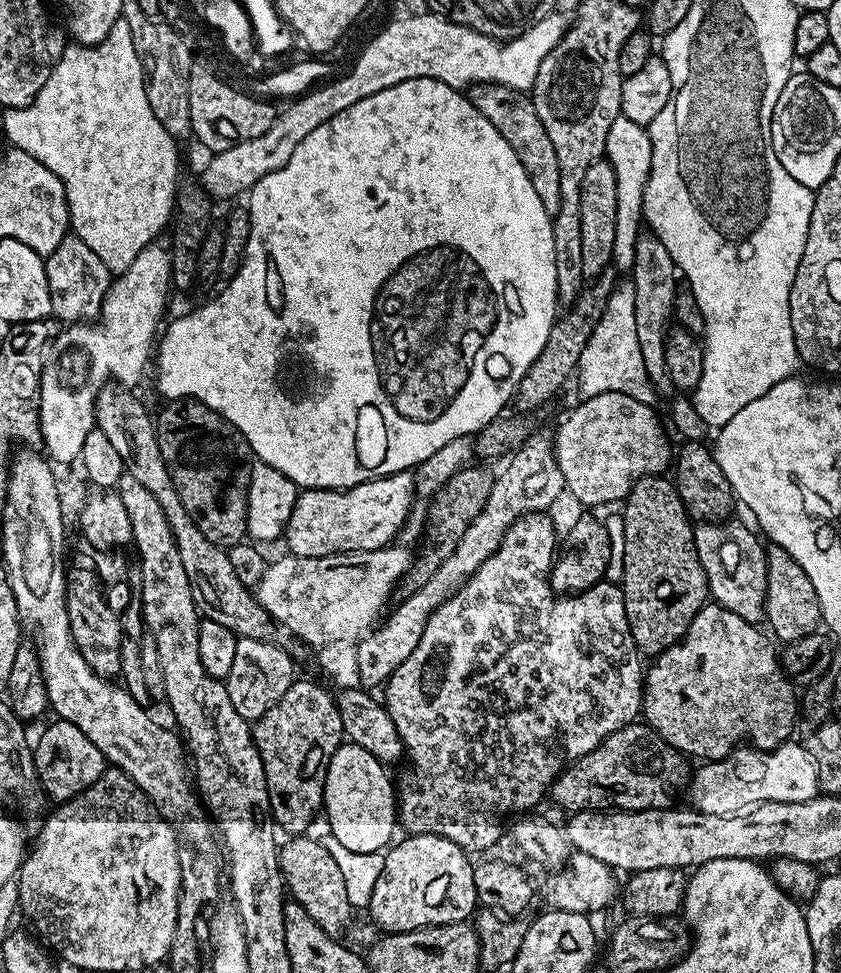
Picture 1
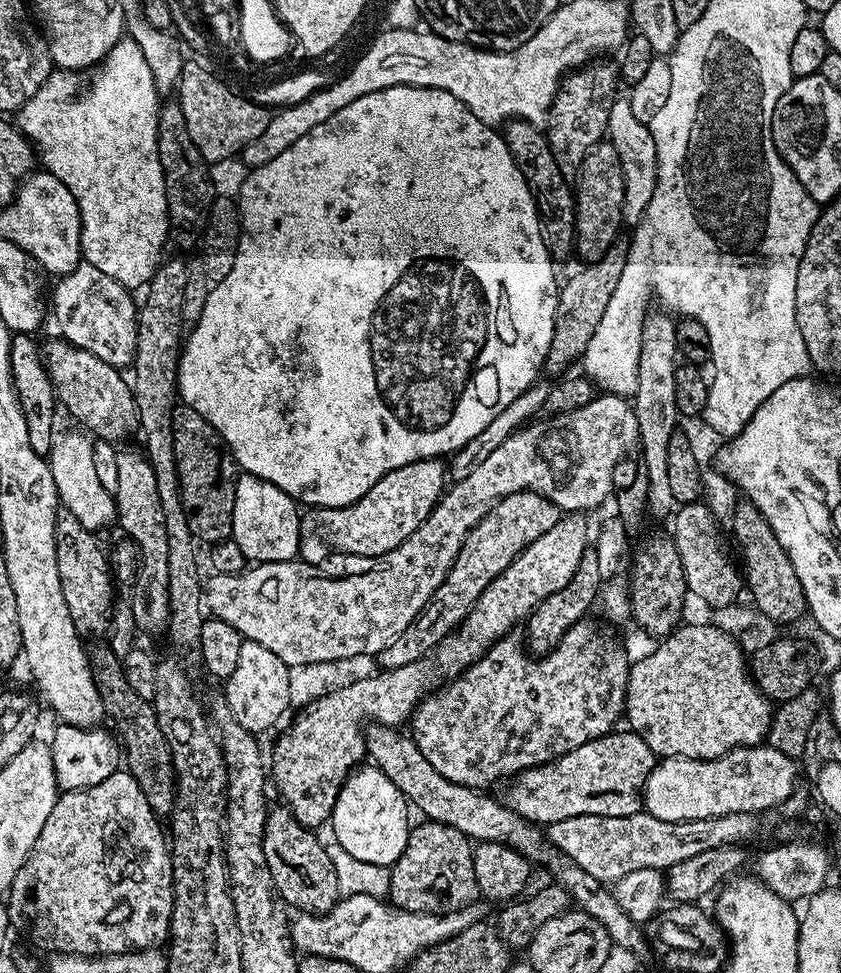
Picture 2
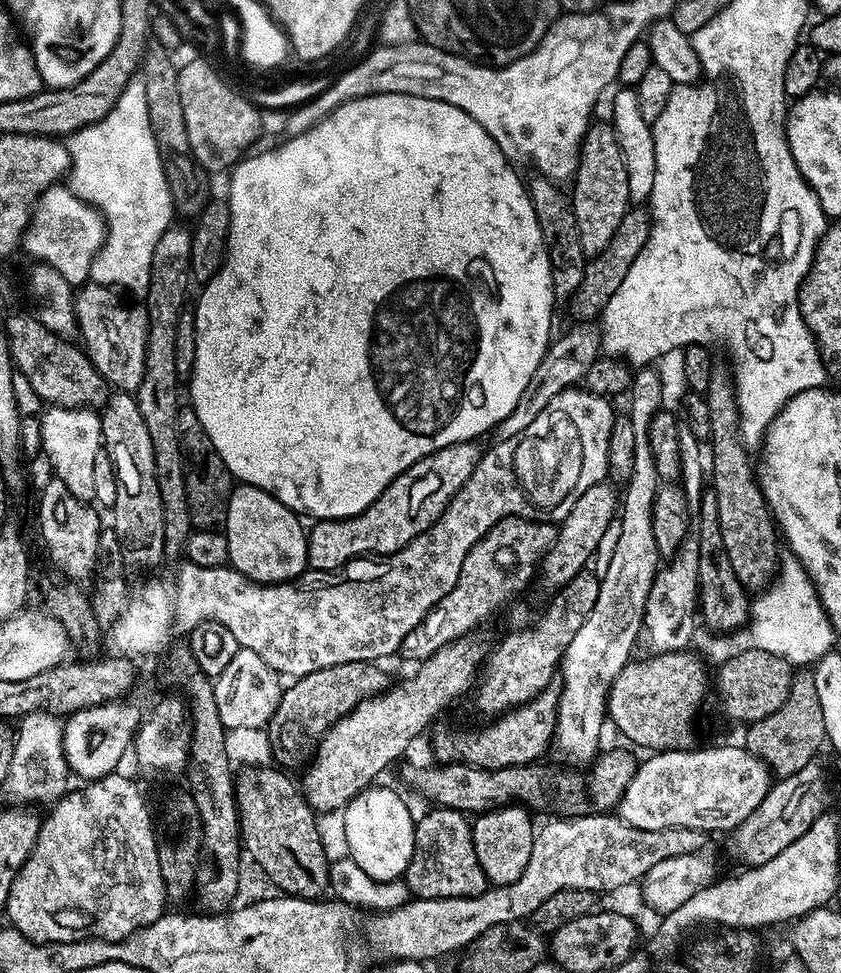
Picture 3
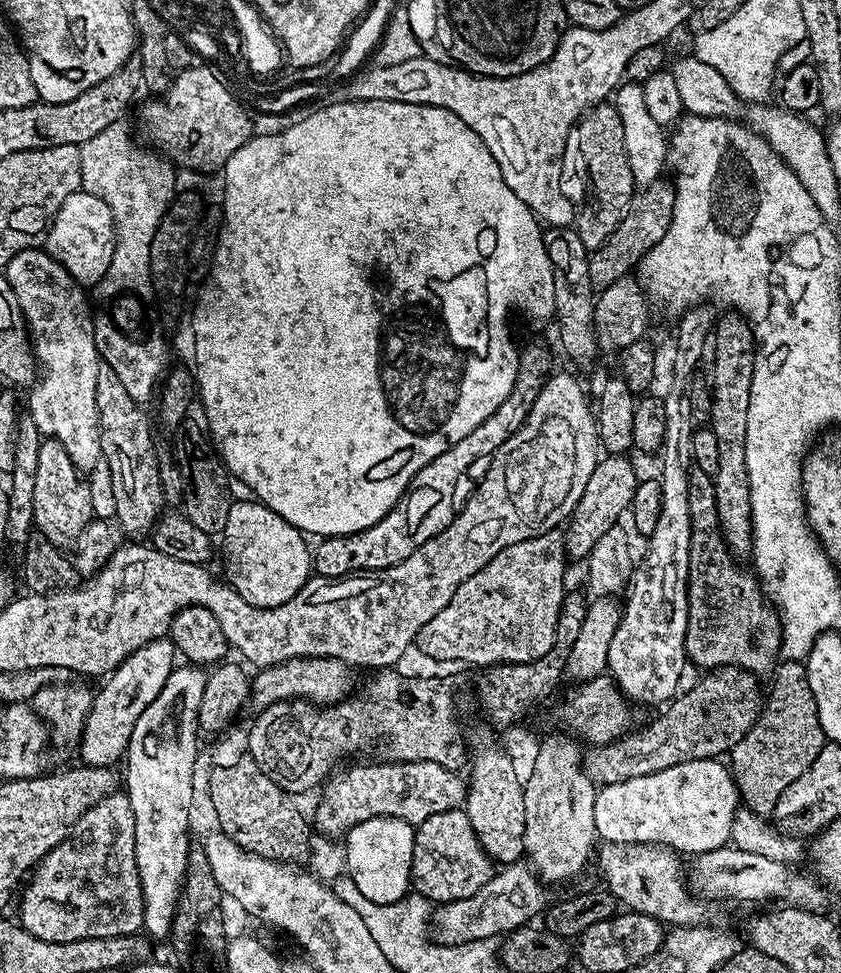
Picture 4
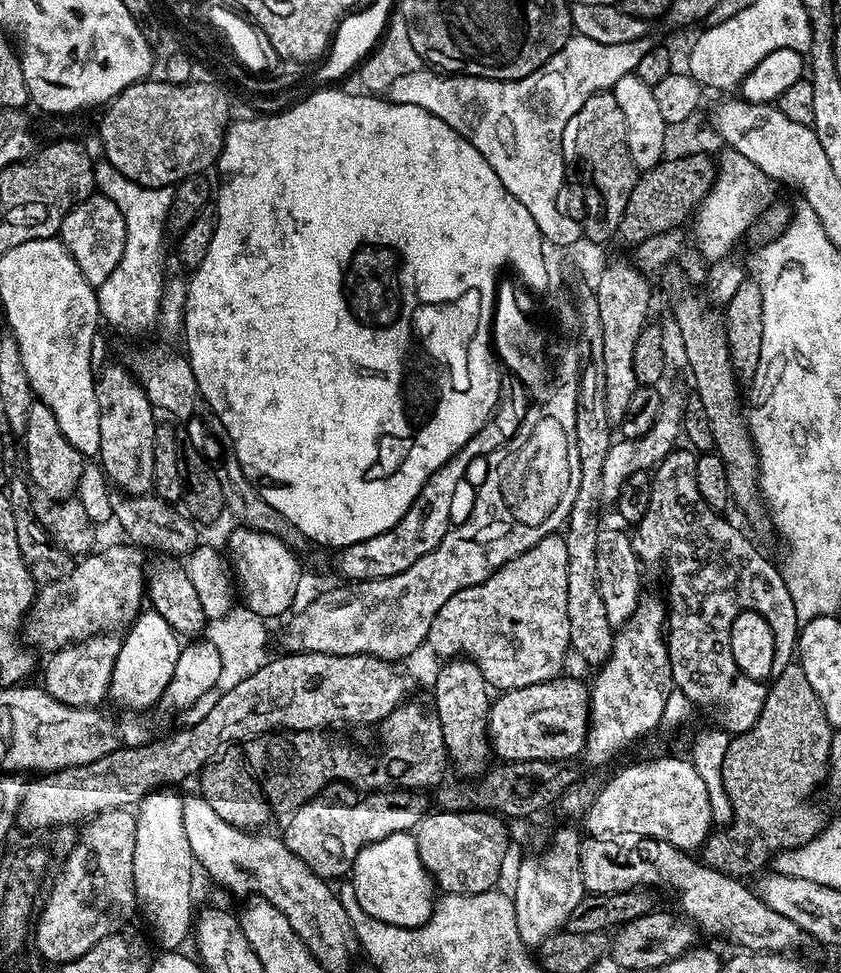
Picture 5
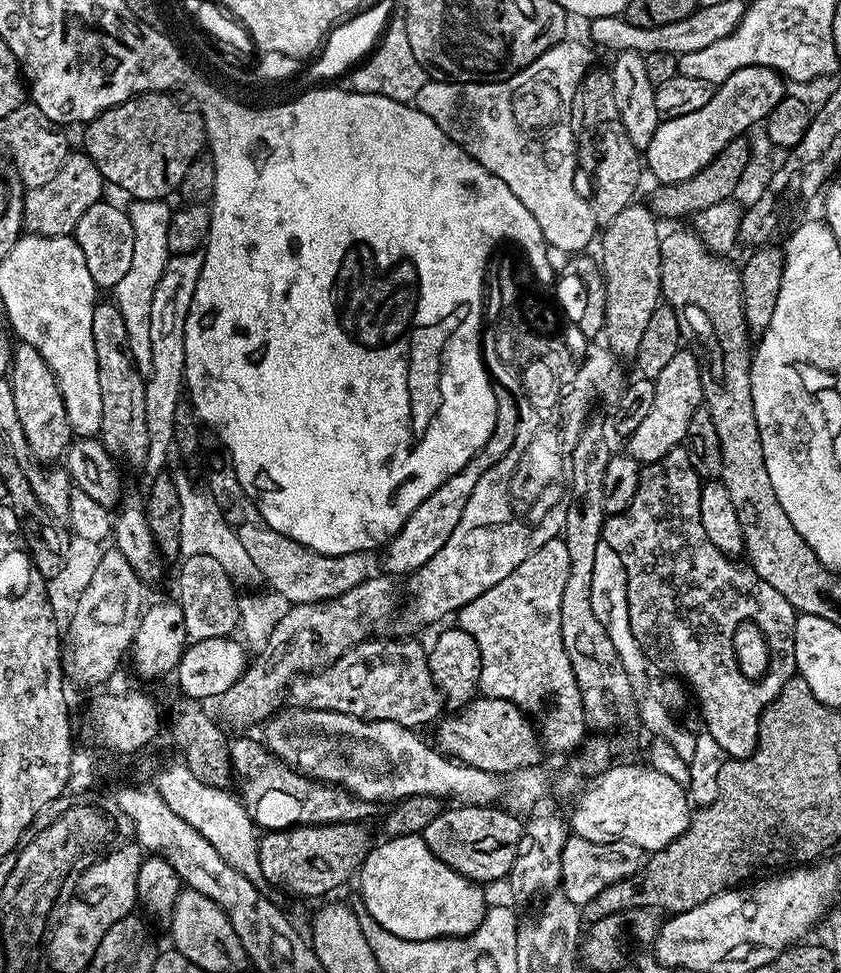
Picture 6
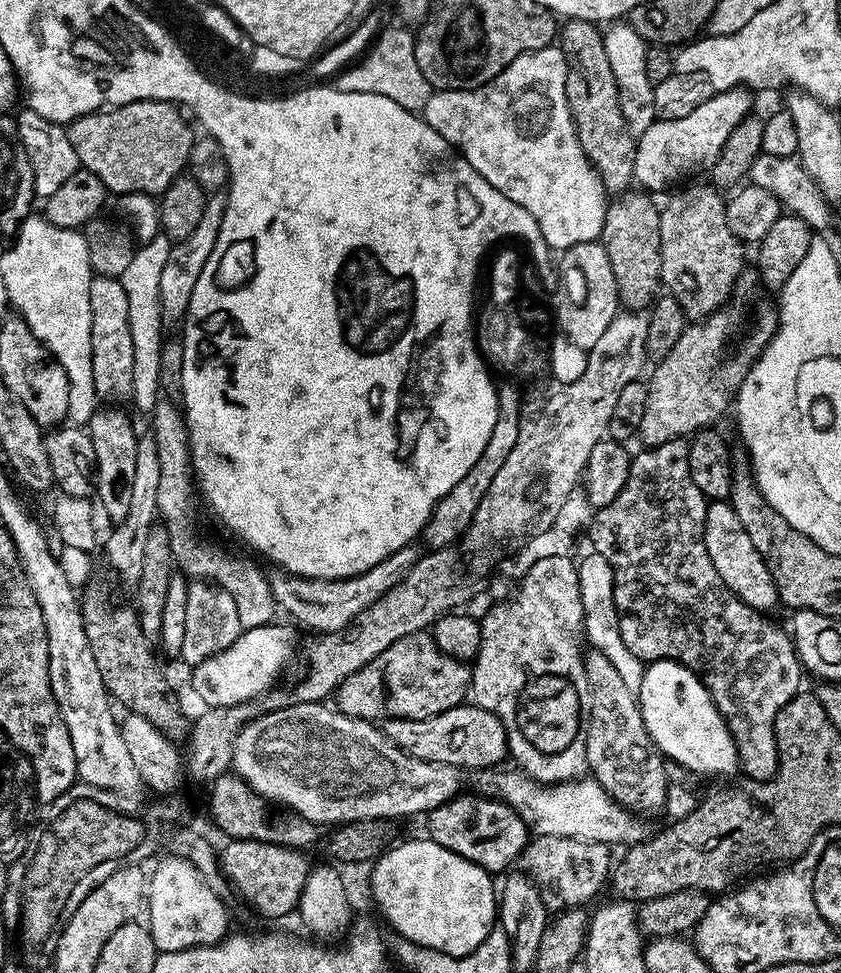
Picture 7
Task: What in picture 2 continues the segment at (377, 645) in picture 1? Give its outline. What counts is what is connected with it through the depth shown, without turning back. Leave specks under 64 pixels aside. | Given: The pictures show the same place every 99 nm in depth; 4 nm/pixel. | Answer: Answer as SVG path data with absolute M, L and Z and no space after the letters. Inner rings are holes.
M515 492L502 498L502 502L498 502L498 506L494 506L494 510L490 510L490 514L486 514L486 518L482 518L482 522L478 522L474 530L470 530L466 542L462 542L462 550L458 550L458 558L448 571L447 578L442 586L438 586L416 621L400 635L400 639L390 642L386 650L379 652L379 667L385 669L410 666L410 662L428 655L442 642L442 638L460 627L468 616L468 611L476 605L476 599L482 594L482 590L486 590L486 586L490 586L490 582L494 582L494 578L498 578L498 574L502 574L506 566L514 562L514 558L522 555L526 546L534 542L534 538L542 538L542 534L546 534L550 526L557 524L561 515L559 506L551 504L545 496L540 496L537 492Z

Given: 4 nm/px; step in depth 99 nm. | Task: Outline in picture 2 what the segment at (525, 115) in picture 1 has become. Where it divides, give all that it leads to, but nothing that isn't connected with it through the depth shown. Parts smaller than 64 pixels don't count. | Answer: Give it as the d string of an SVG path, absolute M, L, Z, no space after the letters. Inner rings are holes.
M518 119L507 121L502 135L522 178L536 197L536 213L540 215L540 233L542 242L546 242L546 250L556 262L568 255L571 257L576 247L576 198L570 191L569 177L562 174L552 147L548 145L547 135L537 125Z

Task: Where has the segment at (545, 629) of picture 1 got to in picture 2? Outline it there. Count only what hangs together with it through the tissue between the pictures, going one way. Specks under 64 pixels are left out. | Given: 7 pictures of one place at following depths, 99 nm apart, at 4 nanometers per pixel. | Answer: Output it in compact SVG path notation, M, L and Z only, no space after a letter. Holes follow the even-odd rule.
M592 618L579 620L577 624L570 626L570 630L564 635L563 640L551 652L541 655L539 658L533 658L529 655L525 645L523 643L516 644L514 637L515 635L509 634L503 640L499 640L485 654L483 659L471 664L461 676L457 676L455 680L445 683L439 690L425 696L420 701L420 705L416 707L415 712L412 713L410 735L415 740L418 750L422 750L422 754L426 754L426 762L430 762L430 766L434 766L434 770L438 770L438 774L442 774L442 778L446 778L450 782L477 790L491 789L491 784L498 783L503 776L508 776L507 778L515 777L527 768L536 768L539 764L548 764L550 761L558 759L562 754L566 754L586 742L596 740L600 736L607 736L619 725L616 724L619 720L621 723L622 717L625 715L628 699L628 674L630 671L628 652L614 637L607 636L592 621Z

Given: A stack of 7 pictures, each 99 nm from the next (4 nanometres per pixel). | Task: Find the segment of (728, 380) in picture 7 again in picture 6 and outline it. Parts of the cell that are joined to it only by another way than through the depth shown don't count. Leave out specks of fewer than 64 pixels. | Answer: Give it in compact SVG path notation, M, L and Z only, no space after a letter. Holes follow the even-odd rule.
M681 350L670 358L670 366L662 370L655 378L656 393L654 394L654 406L650 406L650 411L646 414L646 419L626 438L627 455L639 460L641 465L653 464L660 460L672 448L681 447L685 443L687 434L687 423L691 420L696 408L701 407L704 399L703 387L694 375L692 376L692 364L688 361L689 353Z

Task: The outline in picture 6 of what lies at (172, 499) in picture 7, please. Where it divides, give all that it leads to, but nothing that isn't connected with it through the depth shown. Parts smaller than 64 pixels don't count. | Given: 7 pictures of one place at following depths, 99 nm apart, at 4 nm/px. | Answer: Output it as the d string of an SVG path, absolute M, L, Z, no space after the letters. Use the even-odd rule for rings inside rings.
M184 472L175 473L173 480L175 482L175 489L178 490L179 505L182 513L181 541L179 543L181 555L185 557L193 556L194 554L207 554L210 558L215 558L221 563L222 568L226 574L229 574L233 584L242 588L243 586L252 586L248 588L257 587L254 585L257 583L260 584L263 581L262 574L244 549L234 529L226 522L224 516L222 516L222 512L220 512L219 507L207 487L203 485L196 486L195 482Z

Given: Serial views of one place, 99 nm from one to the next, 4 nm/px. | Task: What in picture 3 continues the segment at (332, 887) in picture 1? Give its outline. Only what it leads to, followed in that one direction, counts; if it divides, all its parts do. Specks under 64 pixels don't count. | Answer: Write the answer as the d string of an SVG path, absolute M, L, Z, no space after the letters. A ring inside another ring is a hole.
M274 766L267 767L241 767L239 771L235 773L234 776L234 793L236 798L236 810L238 813L240 821L240 843L242 845L243 851L248 852L252 855L252 860L277 884L279 891L281 893L287 894L289 896L297 896L303 900L319 900L329 891L328 887L328 870L330 867L330 856L324 853L324 844L320 841L320 828L316 825L316 820L318 820L317 813L312 811L307 802L304 800L304 793L296 784L291 780L289 773L284 770L279 770Z

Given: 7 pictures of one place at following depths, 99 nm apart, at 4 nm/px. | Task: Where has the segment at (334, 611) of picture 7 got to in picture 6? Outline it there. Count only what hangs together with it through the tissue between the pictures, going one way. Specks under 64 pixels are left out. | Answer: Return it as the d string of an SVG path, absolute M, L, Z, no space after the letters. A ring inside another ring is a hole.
M224 464L206 481L206 487L226 522L238 535L244 549L262 574L263 581L275 592L285 596L291 605L313 604L338 598L358 586L370 575L368 556L359 552L327 556L303 547L293 539L274 530L264 519L254 501L246 494L231 465Z

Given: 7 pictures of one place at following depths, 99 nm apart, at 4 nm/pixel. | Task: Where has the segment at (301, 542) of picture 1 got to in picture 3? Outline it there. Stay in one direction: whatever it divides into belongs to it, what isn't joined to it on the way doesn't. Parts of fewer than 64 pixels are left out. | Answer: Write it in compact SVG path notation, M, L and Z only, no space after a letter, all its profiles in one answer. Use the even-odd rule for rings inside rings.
M479 443L451 444L410 466L362 514L345 520L318 520L307 529L308 568L333 572L343 564L371 554L383 558L405 548L443 514L458 490L474 474L482 455Z

